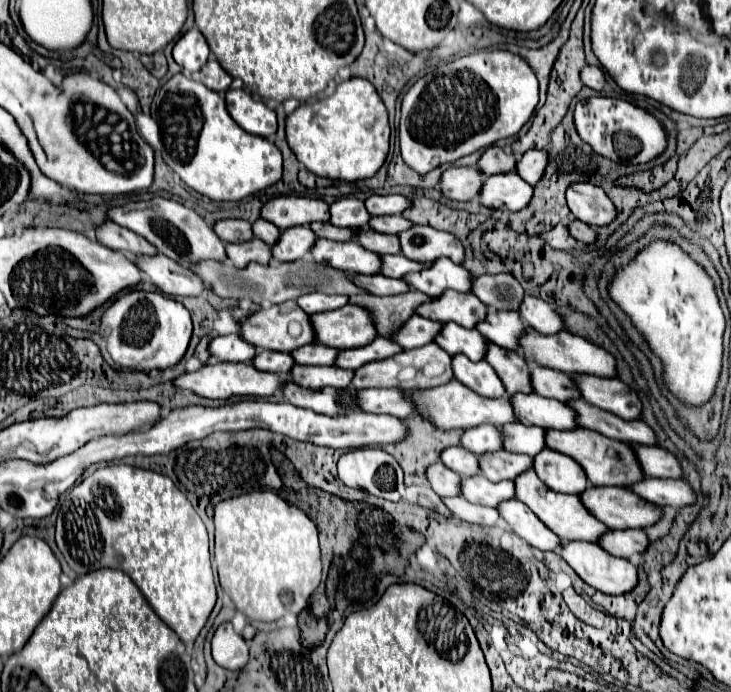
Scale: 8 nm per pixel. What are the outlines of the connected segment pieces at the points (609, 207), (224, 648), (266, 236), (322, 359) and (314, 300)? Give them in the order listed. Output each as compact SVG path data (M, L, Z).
M575 183L567 189L567 205L571 213L591 225L591 227L605 227L617 217L617 209L607 193L593 185L593 183Z
M221 623L211 639L213 661L229 671L239 671L249 661L249 647L245 639L233 631L233 625Z
M257 219L253 223L253 233L257 239L265 241L267 245L275 245L275 241L279 241L279 237L281 237L281 229L265 219Z
M311 343L311 345L303 345L295 349L291 355L299 365L333 365L335 357L339 355L339 349Z
M309 293L309 295L303 295L297 299L299 307L309 313L309 315L315 315L315 313L321 313L321 311L333 311L333 309L339 309L343 305L347 305L347 297L345 295L323 295L323 293Z

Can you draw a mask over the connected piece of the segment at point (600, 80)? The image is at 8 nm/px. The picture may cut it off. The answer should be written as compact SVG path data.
M587 65L583 71L581 71L581 79L583 79L583 85L595 89L595 91L601 91L603 85L605 85L605 73L601 67L591 67Z

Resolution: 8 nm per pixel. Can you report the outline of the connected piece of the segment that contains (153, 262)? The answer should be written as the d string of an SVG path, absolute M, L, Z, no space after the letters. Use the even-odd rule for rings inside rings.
M153 255L153 257L139 257L137 267L159 287L165 295L191 295L197 297L205 291L205 283L199 275L191 269L181 267L179 263L171 261L169 257Z

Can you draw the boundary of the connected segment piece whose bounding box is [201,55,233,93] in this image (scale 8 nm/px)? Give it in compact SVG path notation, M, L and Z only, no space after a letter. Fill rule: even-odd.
M211 55L209 61L203 65L201 69L201 83L207 85L209 89L217 91L217 93L225 93L231 85L231 77L221 69L221 65L217 63L217 59Z

